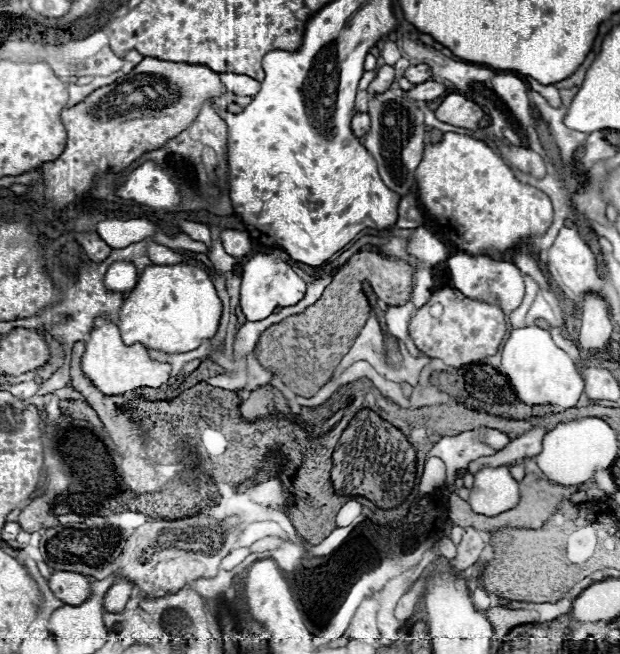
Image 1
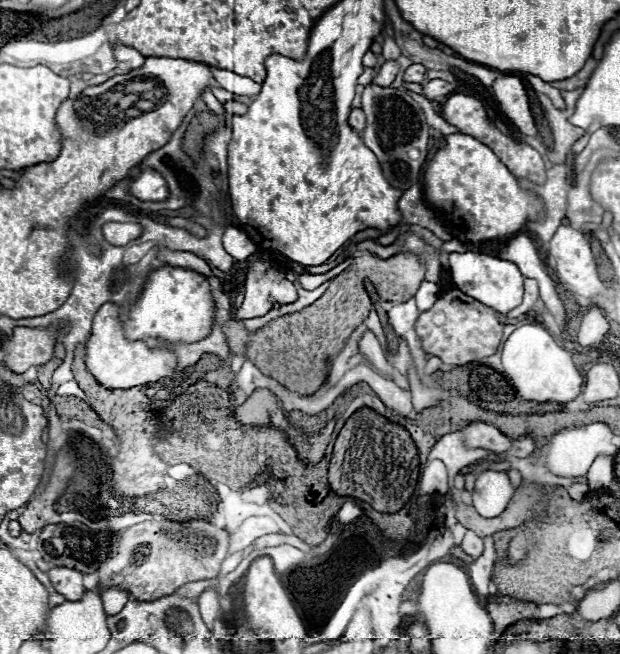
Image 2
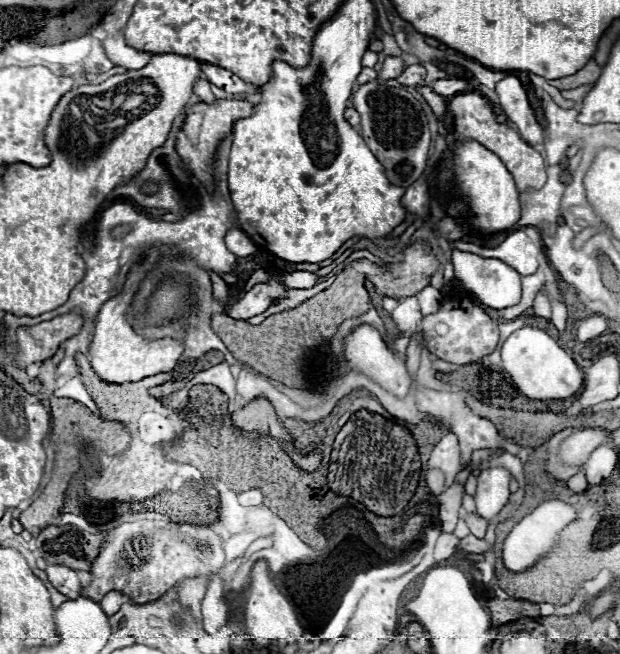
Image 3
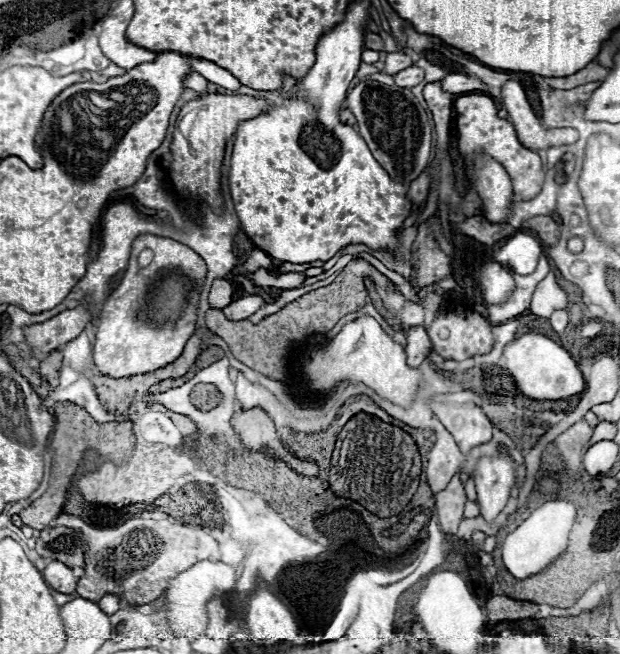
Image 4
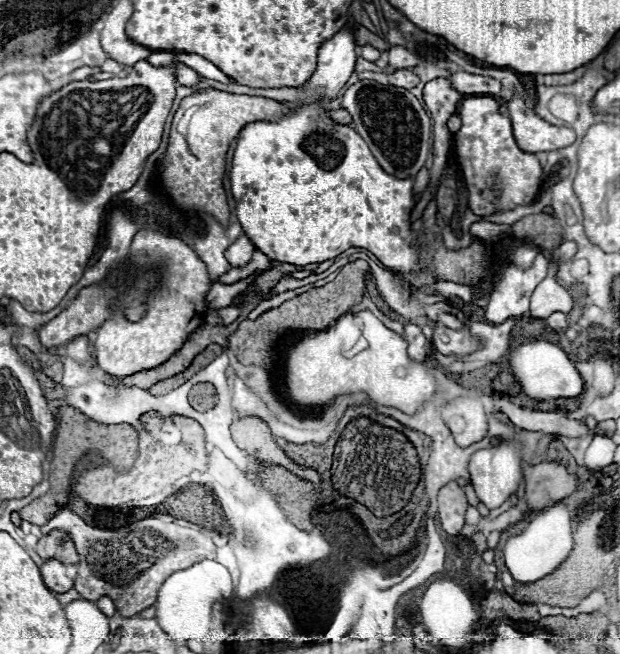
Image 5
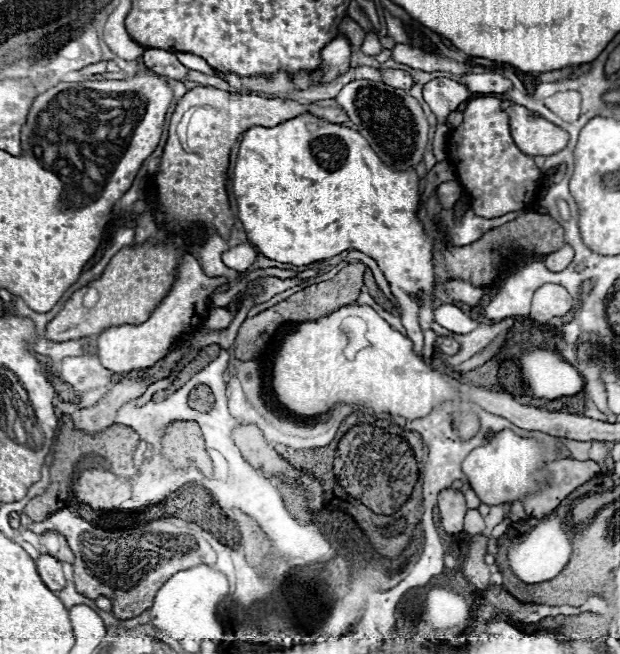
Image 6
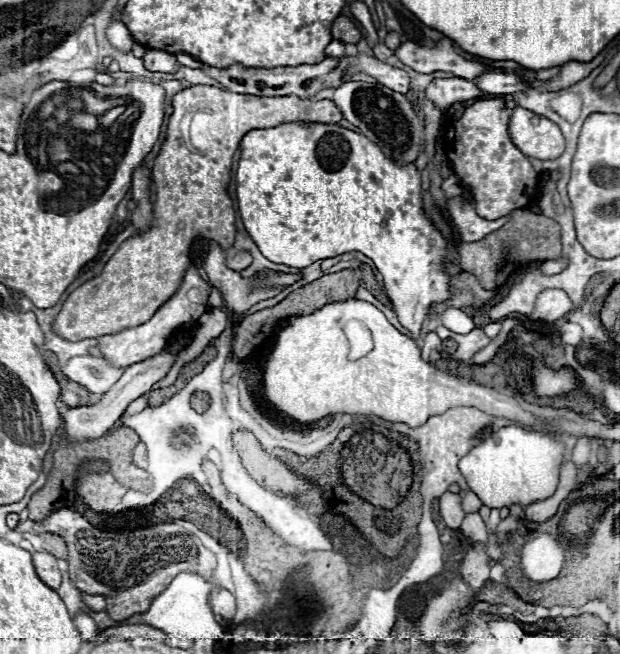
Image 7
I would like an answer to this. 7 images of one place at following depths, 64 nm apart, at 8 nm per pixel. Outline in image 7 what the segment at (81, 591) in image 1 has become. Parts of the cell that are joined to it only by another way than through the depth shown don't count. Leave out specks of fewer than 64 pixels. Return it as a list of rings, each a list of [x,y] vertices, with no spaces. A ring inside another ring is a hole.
[[[36,552],[36,554],[32,554],[32,560],[34,560],[34,568],[36,568],[36,574],[40,576],[40,580],[46,586],[58,590],[60,582],[62,582],[62,574],[58,570],[58,560],[48,552]]]

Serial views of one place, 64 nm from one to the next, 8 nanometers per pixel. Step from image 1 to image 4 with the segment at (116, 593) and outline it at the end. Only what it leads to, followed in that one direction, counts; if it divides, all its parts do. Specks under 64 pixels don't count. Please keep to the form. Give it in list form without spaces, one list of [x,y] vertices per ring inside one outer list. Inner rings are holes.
[[[106,594],[106,596],[98,602],[98,606],[102,608],[102,612],[106,612],[108,616],[112,616],[114,612],[118,612],[118,610],[120,610],[122,600],[120,600],[118,596],[114,596],[114,594]]]

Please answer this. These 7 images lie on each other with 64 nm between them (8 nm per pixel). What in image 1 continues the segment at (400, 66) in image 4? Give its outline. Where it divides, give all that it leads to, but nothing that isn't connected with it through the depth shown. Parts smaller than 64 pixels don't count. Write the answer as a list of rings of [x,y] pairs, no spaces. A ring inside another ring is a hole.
[[[382,66],[376,74],[376,78],[372,80],[372,84],[368,86],[368,94],[376,96],[378,92],[386,92],[386,88],[390,88],[390,84],[394,82],[394,68],[392,66]]]

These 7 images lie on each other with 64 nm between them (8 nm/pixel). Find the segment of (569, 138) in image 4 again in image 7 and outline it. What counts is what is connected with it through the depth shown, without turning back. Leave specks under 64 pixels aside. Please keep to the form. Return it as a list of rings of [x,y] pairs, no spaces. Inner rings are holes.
[[[516,106],[510,118],[512,142],[530,158],[550,160],[564,152],[564,136],[560,128],[526,108]]]

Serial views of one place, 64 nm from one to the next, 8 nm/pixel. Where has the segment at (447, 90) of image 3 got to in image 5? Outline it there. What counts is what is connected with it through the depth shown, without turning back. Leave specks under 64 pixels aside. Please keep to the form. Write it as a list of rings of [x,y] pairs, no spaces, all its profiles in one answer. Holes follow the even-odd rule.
[[[454,72],[448,78],[454,84],[454,90],[462,94],[496,94],[500,92],[500,82],[478,76],[478,74],[468,74],[468,72]]]

